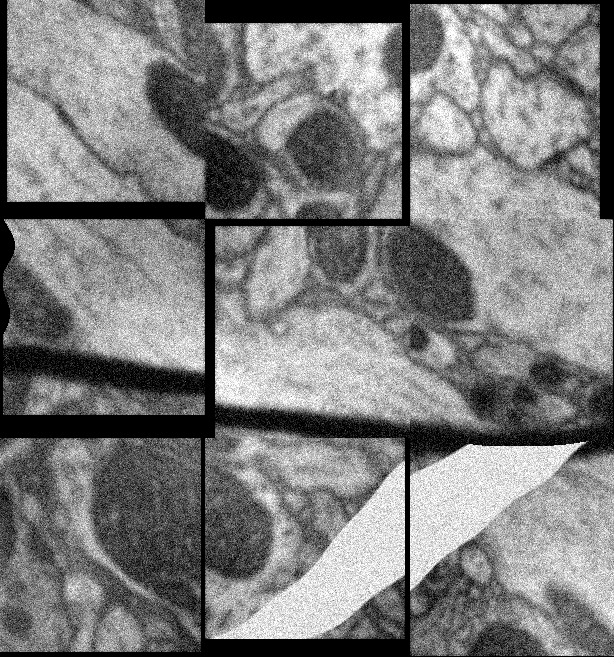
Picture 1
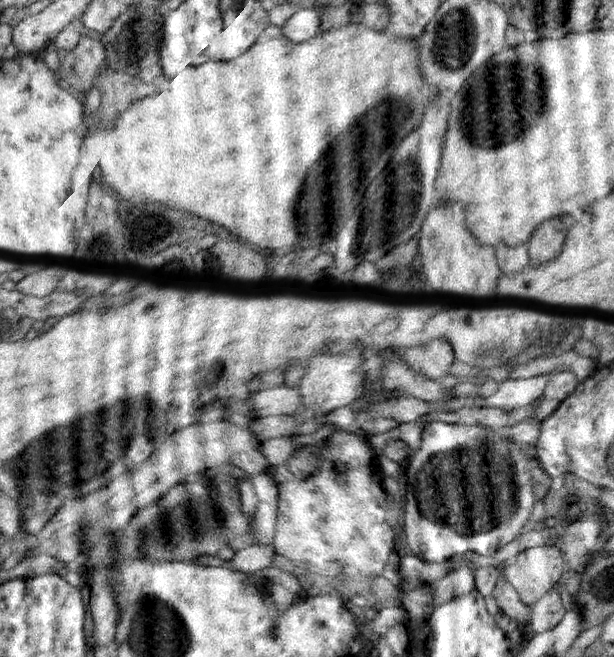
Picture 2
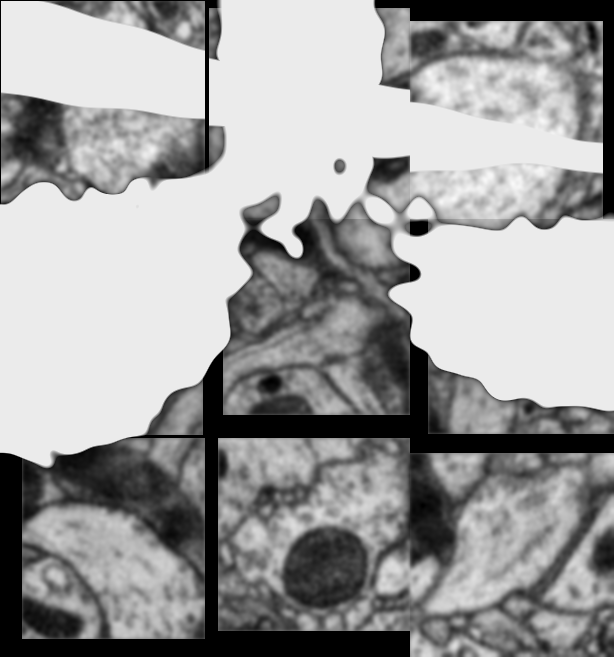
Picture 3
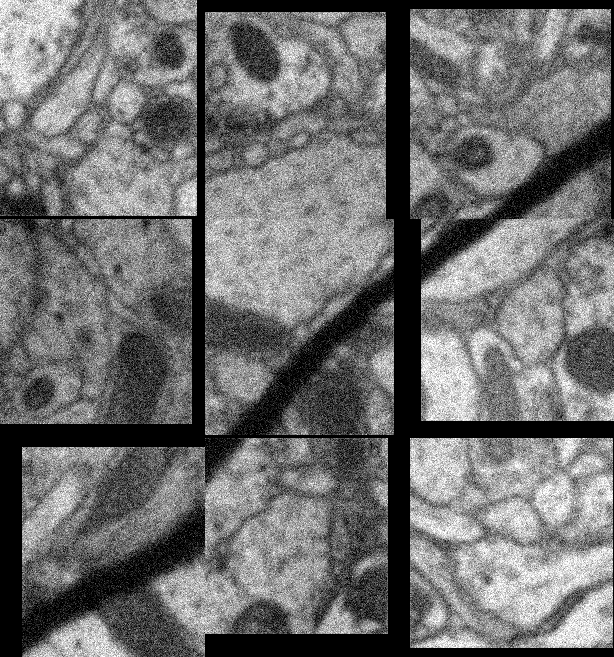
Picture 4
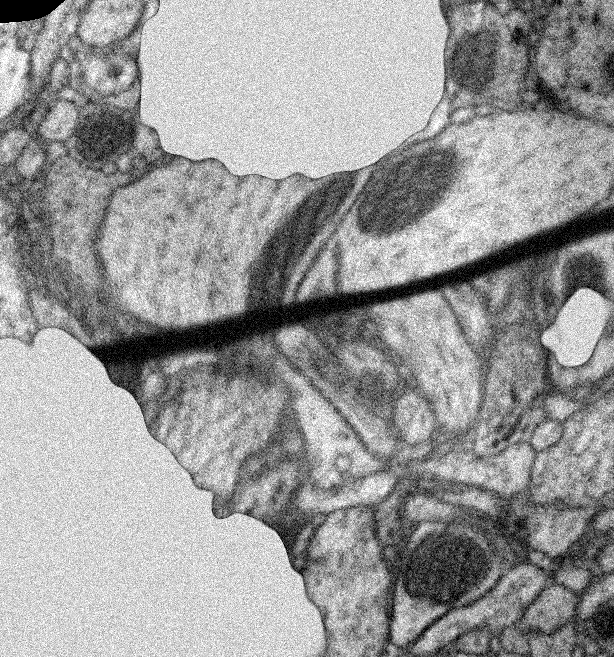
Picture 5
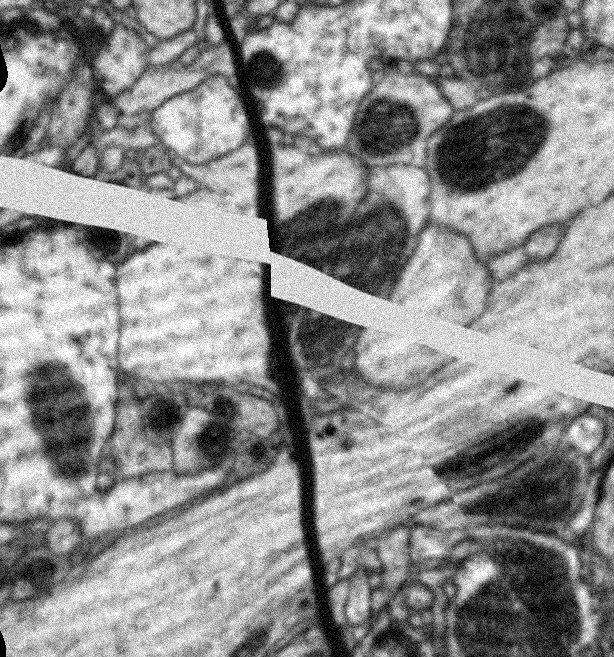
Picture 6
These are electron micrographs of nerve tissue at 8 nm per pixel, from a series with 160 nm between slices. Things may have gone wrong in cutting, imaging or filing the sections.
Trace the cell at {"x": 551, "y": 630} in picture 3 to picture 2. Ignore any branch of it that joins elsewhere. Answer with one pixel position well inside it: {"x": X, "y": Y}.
{"x": 535, "y": 572}

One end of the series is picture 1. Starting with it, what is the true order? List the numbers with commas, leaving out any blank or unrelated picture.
1, 6, 2, 5, 4, 3

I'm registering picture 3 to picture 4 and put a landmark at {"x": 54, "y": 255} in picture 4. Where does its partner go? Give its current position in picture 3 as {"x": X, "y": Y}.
{"x": 61, "y": 180}

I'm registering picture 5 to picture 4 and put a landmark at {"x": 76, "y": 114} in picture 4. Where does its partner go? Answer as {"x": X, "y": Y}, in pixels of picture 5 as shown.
{"x": 17, "y": 143}

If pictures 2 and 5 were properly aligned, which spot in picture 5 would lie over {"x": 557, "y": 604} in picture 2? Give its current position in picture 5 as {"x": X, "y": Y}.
{"x": 571, "y": 649}

